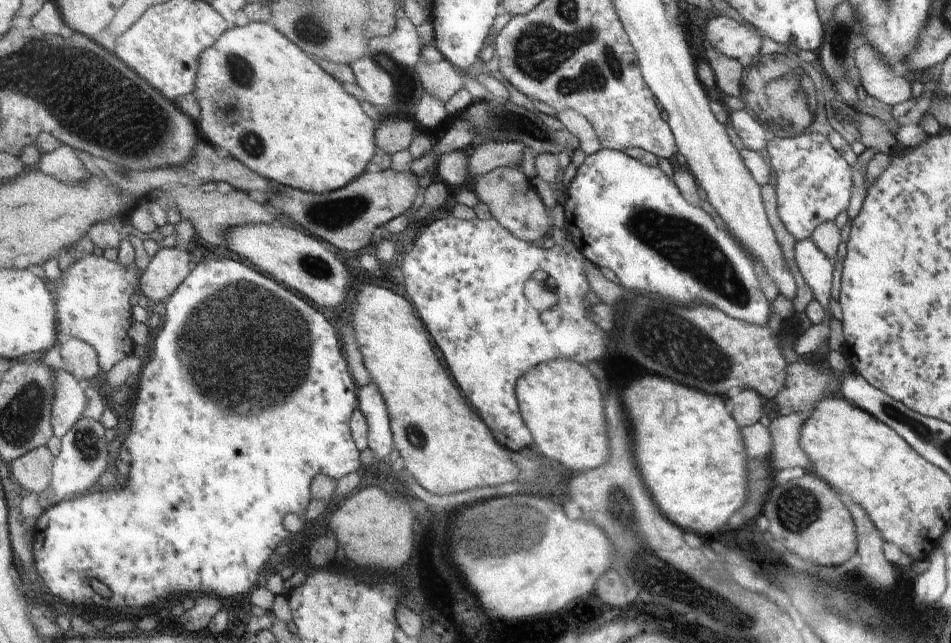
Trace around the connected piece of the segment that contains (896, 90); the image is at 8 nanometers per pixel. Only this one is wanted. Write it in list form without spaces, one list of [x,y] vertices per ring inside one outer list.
[[[868,42],[858,46],[854,55],[856,68],[868,95],[884,104],[895,106],[912,98],[912,86],[904,77],[898,77],[884,56]]]

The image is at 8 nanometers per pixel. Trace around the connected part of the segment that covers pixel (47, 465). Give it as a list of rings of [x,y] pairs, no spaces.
[[[40,447],[35,451],[29,452],[26,456],[15,460],[11,464],[12,475],[25,487],[25,492],[34,492],[41,495],[54,484],[54,469],[56,457],[48,447]]]

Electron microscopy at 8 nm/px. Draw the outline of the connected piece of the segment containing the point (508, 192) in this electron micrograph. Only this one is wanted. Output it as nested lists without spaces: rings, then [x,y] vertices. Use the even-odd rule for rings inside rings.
[[[502,167],[481,176],[475,185],[479,198],[492,209],[493,216],[520,240],[538,242],[553,234],[548,208],[532,181],[520,168]]]

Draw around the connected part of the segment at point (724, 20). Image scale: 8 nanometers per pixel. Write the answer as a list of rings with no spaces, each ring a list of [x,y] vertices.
[[[717,14],[711,15],[706,22],[703,38],[724,56],[739,60],[743,56],[758,57],[762,46],[758,32],[755,26]]]

